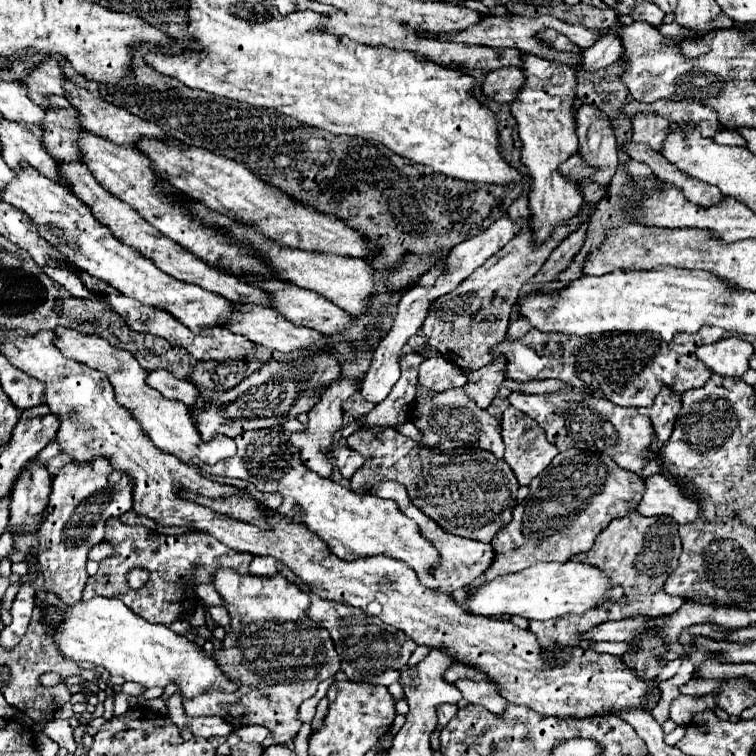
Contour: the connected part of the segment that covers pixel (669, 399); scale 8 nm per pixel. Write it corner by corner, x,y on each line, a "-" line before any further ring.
662,388
660,396
656,396
650,408
640,408
640,412
650,418
654,428
654,442
650,444
650,452
658,452
660,446
670,438
670,432
674,428
674,418
678,414
678,404
680,396
670,392
668,388

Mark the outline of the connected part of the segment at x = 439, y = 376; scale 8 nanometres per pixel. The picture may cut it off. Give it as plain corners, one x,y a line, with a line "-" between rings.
430,356
424,360
420,368
420,384
434,390
434,392
444,392
450,388
462,388
466,384
464,372
450,364
450,360
442,356

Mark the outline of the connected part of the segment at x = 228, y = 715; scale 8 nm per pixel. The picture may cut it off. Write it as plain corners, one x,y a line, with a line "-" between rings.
222,568
214,574
214,588
230,614
230,630
222,640
222,648
216,650
212,658
216,660
220,672
232,682
238,682
240,686
234,694
226,694
218,688
208,688
194,698
184,698
184,712
188,716
220,716
234,728
260,724
270,730
276,744
286,744
302,728
302,722
298,718
298,706
316,694
322,680
332,678
340,670
340,656
334,650
326,628
314,624
314,620
308,620
304,616
306,608
310,606
308,592
302,592
282,574
254,576
238,574
232,568

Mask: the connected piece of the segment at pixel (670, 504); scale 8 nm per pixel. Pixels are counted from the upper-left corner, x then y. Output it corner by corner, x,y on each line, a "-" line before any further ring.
660,474
648,476
644,482
646,490
636,508
642,516
670,516
678,524
690,524
698,518
698,502
684,496
674,482

